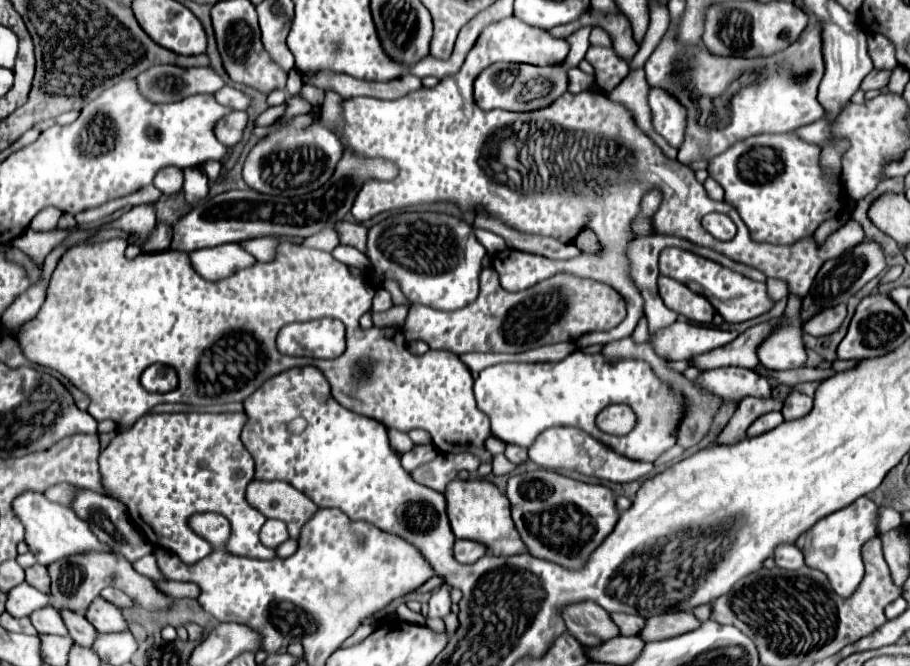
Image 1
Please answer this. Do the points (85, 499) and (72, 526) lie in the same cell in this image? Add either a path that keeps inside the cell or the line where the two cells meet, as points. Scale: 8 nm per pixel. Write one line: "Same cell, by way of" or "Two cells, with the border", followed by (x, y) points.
Two cells, with the border (70, 505), (77, 513), (77, 516), (82, 518), (82, 521), (86, 521), (90, 526), (92, 533), (98, 538), (98, 541), (105, 543), (112, 551)

